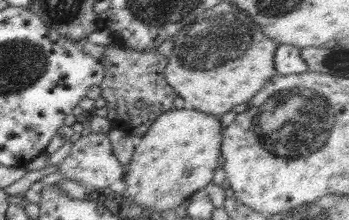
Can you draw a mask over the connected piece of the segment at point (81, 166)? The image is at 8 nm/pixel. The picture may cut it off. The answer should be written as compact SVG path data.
M86 131L72 144L70 155L58 165L63 179L79 181L88 191L104 189L118 179L123 180L124 167L112 152L107 134Z

